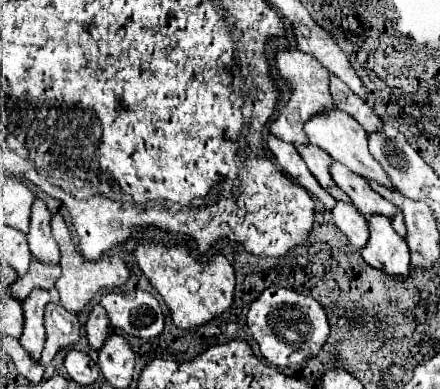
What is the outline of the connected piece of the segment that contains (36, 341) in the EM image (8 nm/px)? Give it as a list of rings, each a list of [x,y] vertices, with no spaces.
[[[32,291],[32,295],[22,303],[24,309],[24,333],[20,337],[20,345],[28,351],[28,355],[40,363],[40,355],[46,341],[44,331],[44,307],[52,301],[48,291]]]

